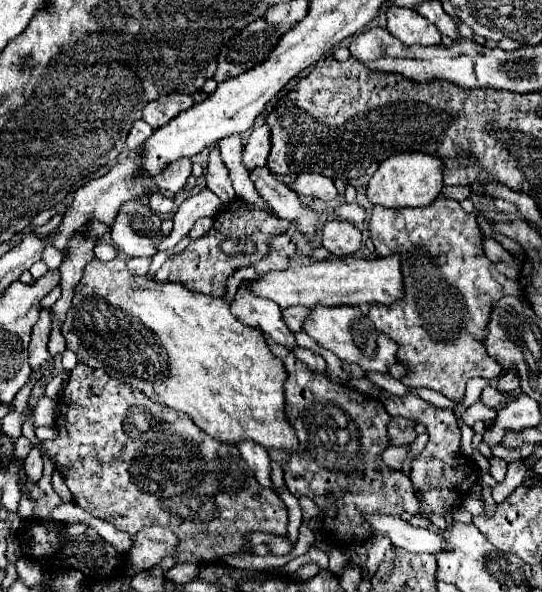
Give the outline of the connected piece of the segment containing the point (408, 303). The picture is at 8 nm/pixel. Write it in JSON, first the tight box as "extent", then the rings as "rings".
{"extent":[368,197,520,401],"rings":[[[446,197],[434,199],[428,207],[386,209],[376,205],[368,231],[378,257],[388,257],[394,251],[400,255],[404,295],[392,305],[370,305],[368,317],[378,331],[386,333],[398,343],[398,361],[410,369],[410,375],[404,377],[402,383],[408,387],[428,387],[446,395],[450,401],[462,401],[468,379],[498,377],[502,373],[500,365],[496,365],[496,361],[484,353],[484,329],[488,329],[492,305],[500,297],[510,295],[510,291],[518,293],[520,285],[500,275],[494,263],[486,257],[482,247],[484,237],[476,215],[466,213],[458,201]]]}

